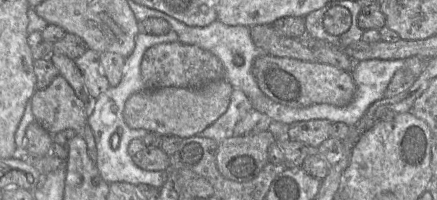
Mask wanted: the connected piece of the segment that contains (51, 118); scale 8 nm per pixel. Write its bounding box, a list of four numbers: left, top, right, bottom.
[32,75,88,135]

